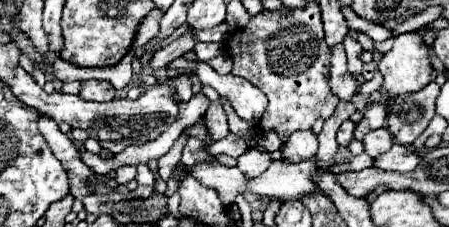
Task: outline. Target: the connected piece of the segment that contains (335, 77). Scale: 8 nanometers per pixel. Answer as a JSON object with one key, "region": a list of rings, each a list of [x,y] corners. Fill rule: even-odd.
{"region":[[[339,44],[339,46],[333,48],[329,84],[331,84],[333,94],[339,100],[343,100],[343,102],[351,102],[351,98],[355,96],[357,82],[347,72],[347,56],[345,56],[345,50],[343,50],[343,44]]]}

